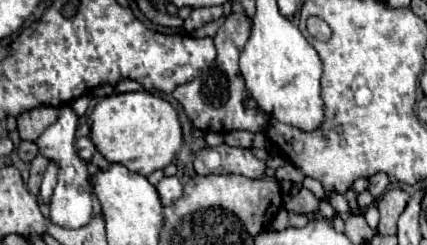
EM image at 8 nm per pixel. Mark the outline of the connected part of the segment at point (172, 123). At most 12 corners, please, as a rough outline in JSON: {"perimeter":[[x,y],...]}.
{"perimeter":[[148,91],[96,103],[90,139],[148,177],[182,147],[176,109]]}

